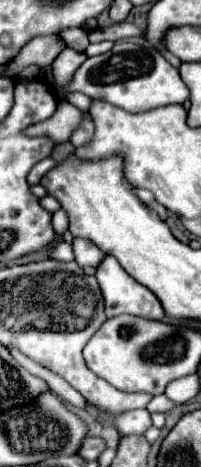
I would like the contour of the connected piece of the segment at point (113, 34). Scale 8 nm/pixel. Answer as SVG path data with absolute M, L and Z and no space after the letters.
M115 23L111 27L103 27L103 29L93 29L89 31L89 41L91 43L99 43L99 41L119 41L125 37L145 37L145 31L141 31L139 25L135 23Z

